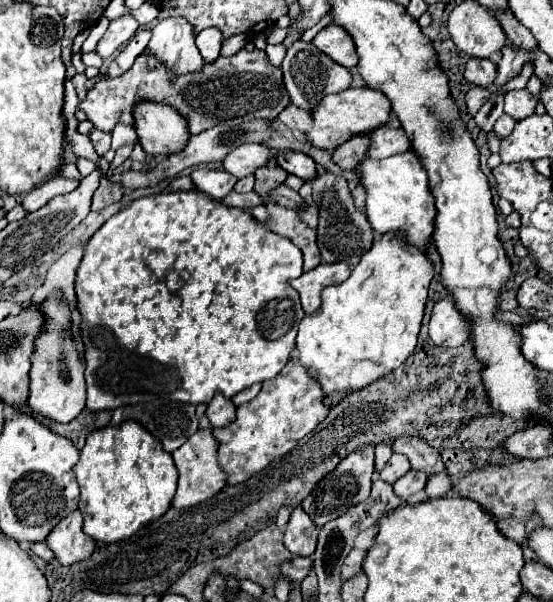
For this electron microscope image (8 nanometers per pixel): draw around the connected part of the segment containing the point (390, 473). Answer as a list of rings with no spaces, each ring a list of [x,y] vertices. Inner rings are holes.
[[[393,452],[391,460],[387,462],[385,470],[381,472],[381,480],[385,480],[385,482],[393,484],[393,482],[395,482],[395,480],[399,480],[401,476],[405,476],[409,470],[411,470],[409,460],[407,460],[403,454],[395,454],[395,452]]]

